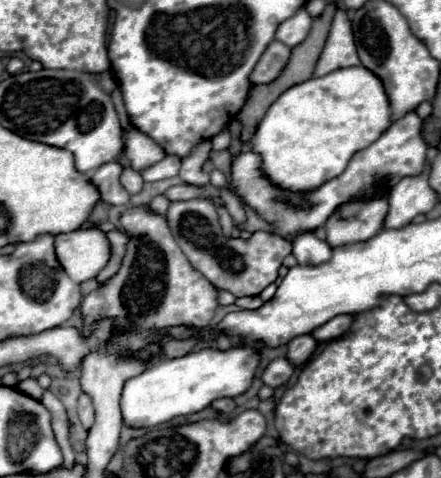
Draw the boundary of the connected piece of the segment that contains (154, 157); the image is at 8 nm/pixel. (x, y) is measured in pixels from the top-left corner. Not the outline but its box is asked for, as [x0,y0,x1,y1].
[124,128,166,171]

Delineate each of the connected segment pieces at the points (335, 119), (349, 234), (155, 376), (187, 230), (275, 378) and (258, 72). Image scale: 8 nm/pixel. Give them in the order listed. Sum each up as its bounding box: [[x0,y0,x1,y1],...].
[[252,66,390,192],[324,194,388,248],[122,344,260,428],[166,198,292,298],[262,358,296,388],[250,40,292,84]]

